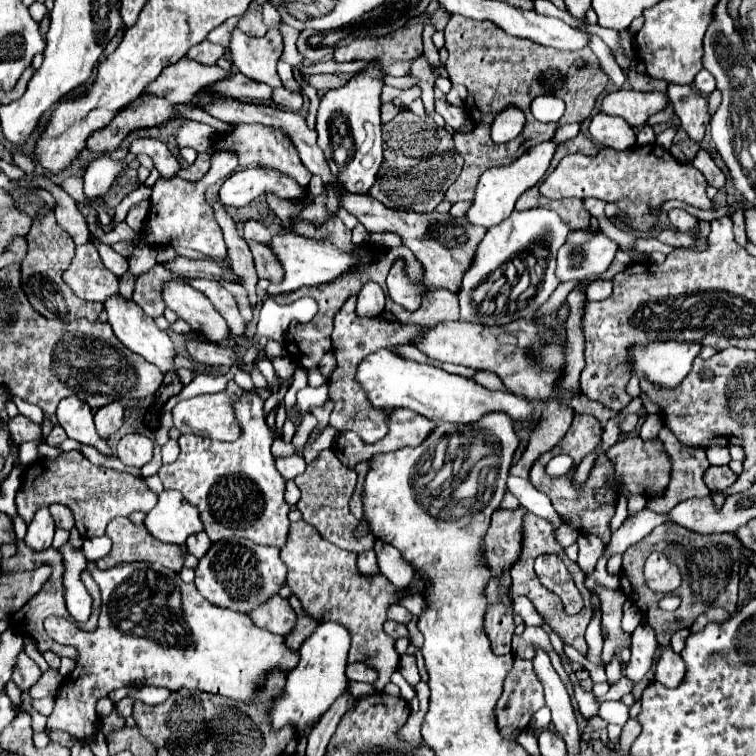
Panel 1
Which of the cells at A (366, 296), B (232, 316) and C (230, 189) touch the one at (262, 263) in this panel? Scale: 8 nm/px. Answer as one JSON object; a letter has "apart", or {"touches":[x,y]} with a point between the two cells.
{"A":"apart","B":"apart","C":"apart"}

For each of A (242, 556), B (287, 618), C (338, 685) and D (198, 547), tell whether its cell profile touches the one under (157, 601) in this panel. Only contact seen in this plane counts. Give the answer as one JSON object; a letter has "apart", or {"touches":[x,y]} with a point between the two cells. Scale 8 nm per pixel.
{"A":{"touches":[216,605]},"B":{"touches":[264,628]},"C":{"touches":[297,663]},"D":"apart"}

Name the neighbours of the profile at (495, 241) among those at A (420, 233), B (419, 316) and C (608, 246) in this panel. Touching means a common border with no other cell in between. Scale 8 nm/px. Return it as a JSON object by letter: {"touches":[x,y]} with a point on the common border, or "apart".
{"A":{"touches":[472,260]},"B":{"touches":[458,305]},"C":{"touches":[556,256]}}

